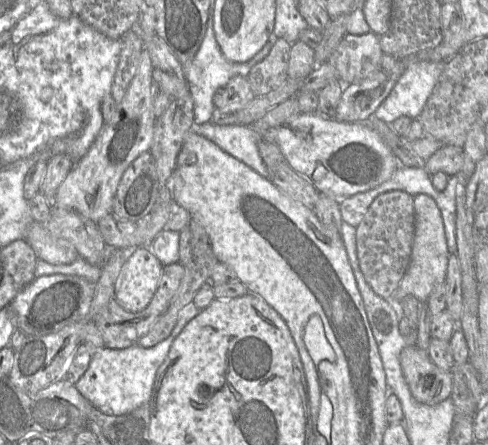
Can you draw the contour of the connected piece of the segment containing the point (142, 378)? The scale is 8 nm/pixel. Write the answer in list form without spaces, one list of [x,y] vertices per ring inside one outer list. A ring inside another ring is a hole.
[[[193,302],[187,304],[179,313],[170,336],[153,347],[145,348],[138,343],[124,349],[105,346],[94,349],[89,367],[75,383],[75,388],[107,415],[123,415],[150,401],[158,368],[166,359],[173,341],[199,312]]]

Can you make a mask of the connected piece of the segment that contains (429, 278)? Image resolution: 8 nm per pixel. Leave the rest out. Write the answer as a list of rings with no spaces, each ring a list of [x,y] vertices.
[[[419,193],[414,197],[415,231],[412,251],[407,270],[389,299],[401,302],[407,296],[414,296],[424,302],[436,286],[445,282],[450,252],[447,246],[441,212],[436,202],[427,194]]]

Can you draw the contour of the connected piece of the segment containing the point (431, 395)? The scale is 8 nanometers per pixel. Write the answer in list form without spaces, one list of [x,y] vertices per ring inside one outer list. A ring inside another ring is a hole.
[[[416,344],[406,346],[400,354],[400,365],[416,401],[434,405],[450,397],[451,373],[435,365],[428,350]]]

